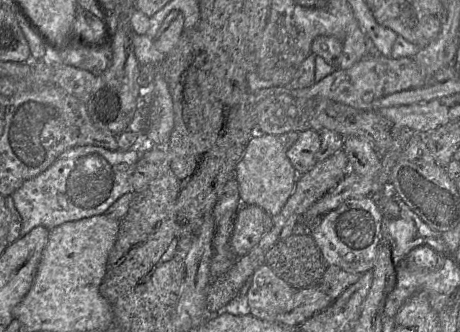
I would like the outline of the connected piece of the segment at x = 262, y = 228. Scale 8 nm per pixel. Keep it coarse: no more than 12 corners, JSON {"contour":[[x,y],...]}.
{"contour":[[259,206],[240,207],[230,239],[237,259],[270,231],[272,218]]}

